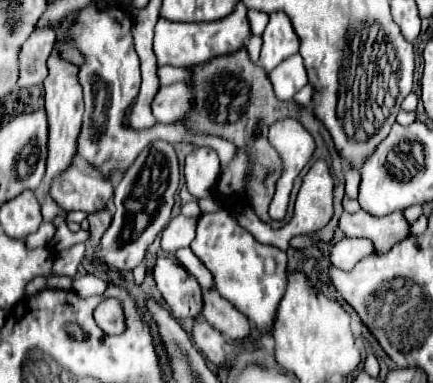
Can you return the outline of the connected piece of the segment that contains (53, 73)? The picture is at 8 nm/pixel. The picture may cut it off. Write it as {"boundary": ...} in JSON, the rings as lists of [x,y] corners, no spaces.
{"boundary":[[[58,52],[50,54],[48,60],[48,78],[44,80],[46,88],[46,118],[48,118],[48,158],[46,158],[46,178],[42,186],[42,194],[48,194],[54,176],[66,172],[78,152],[78,136],[82,130],[82,114],[84,114],[84,100],[80,84],[76,82],[76,66],[58,58]]]}

